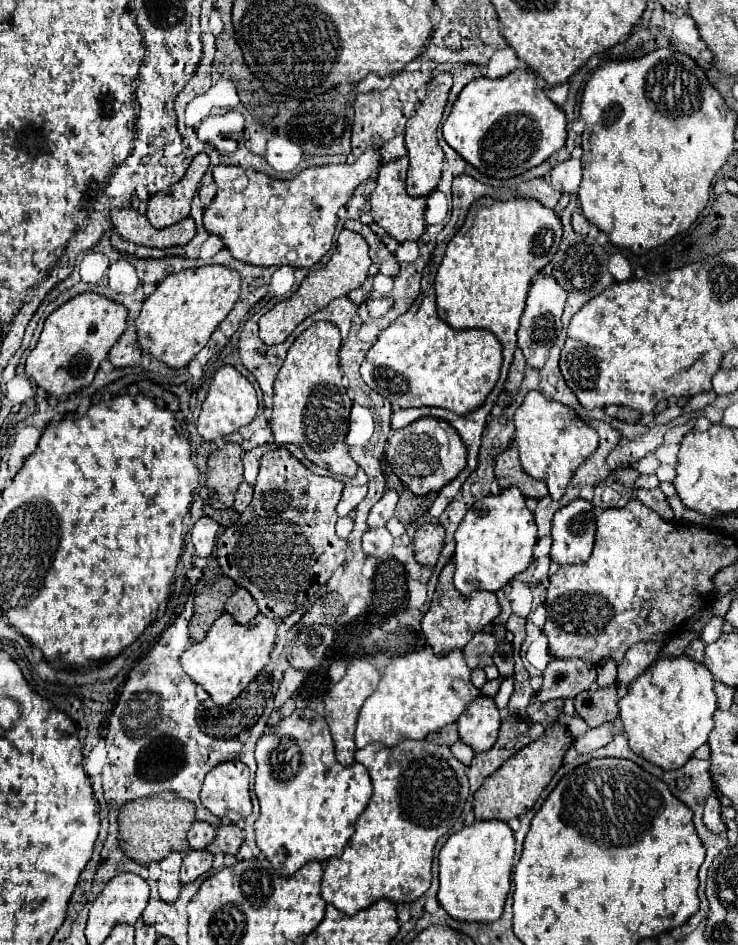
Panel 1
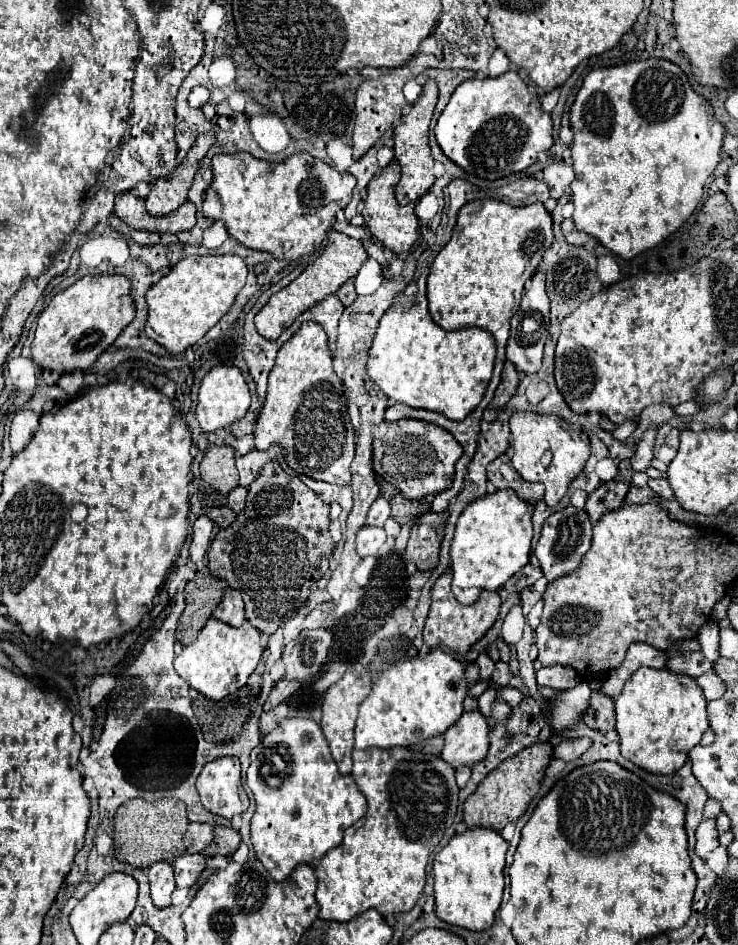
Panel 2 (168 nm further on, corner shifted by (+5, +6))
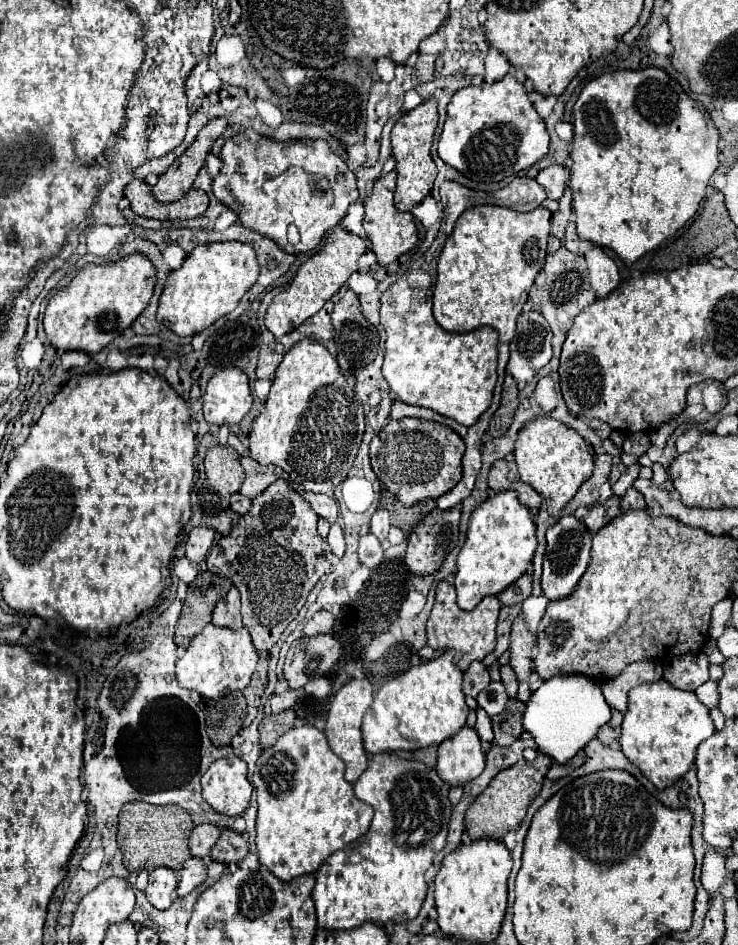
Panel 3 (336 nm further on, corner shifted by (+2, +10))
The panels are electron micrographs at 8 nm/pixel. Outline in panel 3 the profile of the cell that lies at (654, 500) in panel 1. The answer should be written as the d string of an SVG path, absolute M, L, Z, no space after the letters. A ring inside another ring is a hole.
M630 487L626 491L626 495L622 497L622 511L632 511L632 509L644 509L646 507L646 499L642 497L642 493L634 487Z

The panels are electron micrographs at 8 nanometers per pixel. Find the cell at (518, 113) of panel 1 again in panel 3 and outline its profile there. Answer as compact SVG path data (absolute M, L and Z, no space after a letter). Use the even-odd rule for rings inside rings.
M506 75L496 83L468 85L454 95L438 139L438 155L468 179L490 183L534 165L548 153L548 145L544 119L538 117L524 85L514 75Z

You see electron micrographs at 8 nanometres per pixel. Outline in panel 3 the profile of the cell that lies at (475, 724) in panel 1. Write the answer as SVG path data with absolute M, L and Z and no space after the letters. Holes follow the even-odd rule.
M462 727L454 737L438 745L436 771L448 785L464 785L478 777L486 765L486 753L474 727Z

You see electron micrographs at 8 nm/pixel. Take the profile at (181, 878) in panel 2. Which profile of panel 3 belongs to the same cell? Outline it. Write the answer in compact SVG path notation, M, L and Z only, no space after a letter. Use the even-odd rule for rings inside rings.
M190 857L188 861L184 861L182 869L178 869L176 875L178 875L176 893L180 897L184 897L206 879L206 861L198 859L198 857Z

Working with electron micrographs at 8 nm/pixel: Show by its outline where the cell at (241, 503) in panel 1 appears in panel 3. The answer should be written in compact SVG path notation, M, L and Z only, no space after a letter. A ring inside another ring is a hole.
M234 493L232 501L230 501L230 509L236 511L238 515L246 515L248 509L250 509L250 505L252 505L252 501L248 497L244 497L242 493Z

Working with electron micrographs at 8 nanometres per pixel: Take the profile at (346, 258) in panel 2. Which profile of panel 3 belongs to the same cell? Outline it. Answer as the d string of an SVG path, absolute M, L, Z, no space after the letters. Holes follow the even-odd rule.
M338 225L326 239L324 247L320 251L316 251L308 261L304 261L294 277L294 281L282 291L278 293L268 311L266 311L266 329L274 335L274 337L282 337L288 331L296 329L302 321L306 321L308 317L312 317L314 313L318 313L322 309L322 305L334 295L338 293L338 289L346 283L346 279L358 269L358 259L360 255L366 253L366 241L360 239L358 235L352 235L350 231L346 231L342 225Z

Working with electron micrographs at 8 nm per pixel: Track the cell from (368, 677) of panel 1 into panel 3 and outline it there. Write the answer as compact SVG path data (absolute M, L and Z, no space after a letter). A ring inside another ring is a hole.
M350 679L340 687L336 695L332 695L332 701L330 701L324 733L330 749L346 763L346 781L350 783L354 783L366 769L366 751L362 747L360 723L362 723L362 715L372 705L372 697L374 697L374 689L368 679Z

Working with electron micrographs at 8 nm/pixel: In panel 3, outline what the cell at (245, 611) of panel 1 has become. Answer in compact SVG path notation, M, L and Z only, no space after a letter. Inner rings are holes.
M230 589L228 595L216 605L212 613L212 623L220 627L240 629L242 627L242 615L240 615L240 595L238 589Z

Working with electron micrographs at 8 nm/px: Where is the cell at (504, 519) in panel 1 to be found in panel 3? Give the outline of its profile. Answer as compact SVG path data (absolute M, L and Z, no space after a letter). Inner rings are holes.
M512 489L500 491L478 505L470 517L466 543L456 559L454 587L458 593L458 607L472 611L482 597L498 595L512 585L532 563L536 551L536 525L530 511L522 505Z

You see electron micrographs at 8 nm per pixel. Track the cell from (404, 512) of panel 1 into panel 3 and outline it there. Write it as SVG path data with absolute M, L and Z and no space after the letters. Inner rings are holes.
M434 499L420 501L420 503L412 505L412 507L406 507L406 505L402 505L400 501L396 501L394 507L392 507L392 525L400 527L400 529L408 535L408 533L414 529L414 525L416 525L424 515L428 515L434 507L436 507Z

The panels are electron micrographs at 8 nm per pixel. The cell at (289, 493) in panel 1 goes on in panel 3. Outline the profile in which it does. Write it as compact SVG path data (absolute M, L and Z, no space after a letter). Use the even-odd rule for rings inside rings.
M278 479L252 501L250 511L240 517L230 535L210 549L208 569L230 579L240 591L244 627L250 629L258 651L268 651L304 605L302 599L282 597L282 593L312 591L330 569L330 545L318 535L316 523L318 515L304 495L286 479Z

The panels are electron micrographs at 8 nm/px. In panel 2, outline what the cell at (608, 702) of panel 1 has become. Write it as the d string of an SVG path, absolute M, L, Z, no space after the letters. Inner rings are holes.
M593 691L591 695L591 705L587 713L583 715L583 723L599 733L613 731L615 729L615 709L613 709L613 699L607 699L603 693Z

